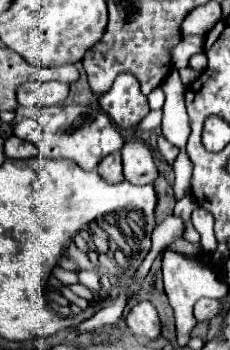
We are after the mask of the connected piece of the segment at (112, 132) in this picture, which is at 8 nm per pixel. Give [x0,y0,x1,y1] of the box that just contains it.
[36,104,124,170]

